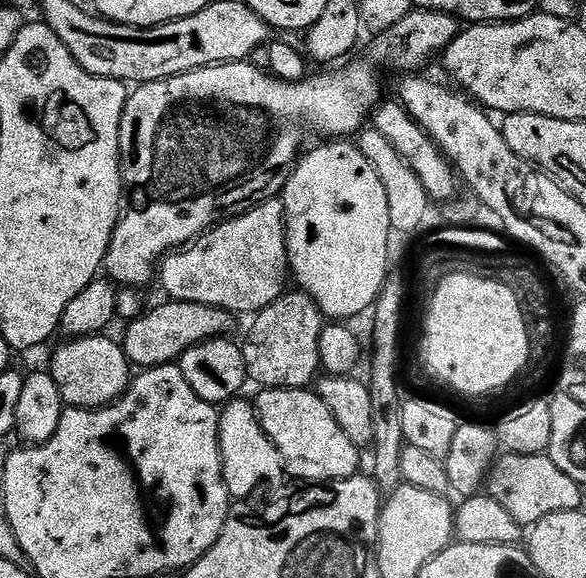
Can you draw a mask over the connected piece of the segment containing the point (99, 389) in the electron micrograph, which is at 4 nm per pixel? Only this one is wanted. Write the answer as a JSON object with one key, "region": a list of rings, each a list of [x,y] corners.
{"region":[[[106,334],[84,335],[63,341],[51,359],[49,373],[53,381],[57,381],[57,389],[61,393],[64,404],[68,408],[86,407],[98,409],[115,403],[131,386],[133,365],[127,360],[122,346]]]}

